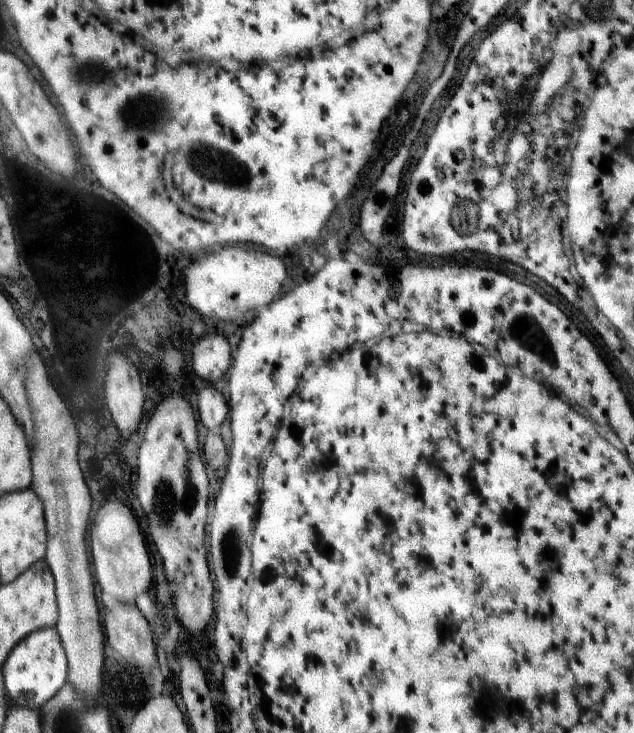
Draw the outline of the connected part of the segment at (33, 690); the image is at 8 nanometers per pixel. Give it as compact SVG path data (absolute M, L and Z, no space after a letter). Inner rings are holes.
M56 628L40 629L11 649L3 666L4 686L14 705L39 709L67 684L68 662Z

